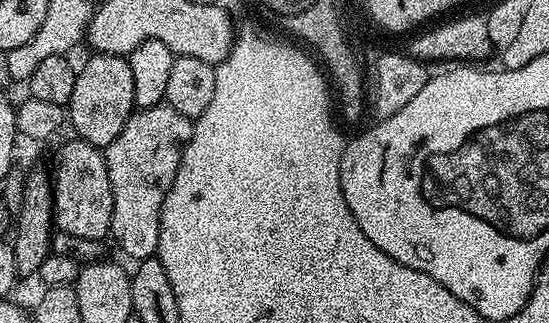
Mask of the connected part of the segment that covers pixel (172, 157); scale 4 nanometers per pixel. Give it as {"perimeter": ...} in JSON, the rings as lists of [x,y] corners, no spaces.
{"perimeter":[[[164,103],[151,107],[150,109],[137,109],[129,122],[123,127],[123,131],[119,131],[119,135],[110,145],[104,146],[105,166],[107,167],[107,175],[111,179],[111,195],[113,196],[113,214],[111,215],[111,237],[117,240],[117,245],[129,257],[134,257],[134,262],[140,263],[146,257],[152,257],[157,252],[157,244],[159,243],[159,223],[161,222],[161,208],[165,202],[167,191],[171,187],[171,183],[175,179],[175,175],[181,166],[181,157],[185,153],[185,144],[191,139],[193,134],[193,121],[190,118],[179,115],[179,111],[175,111],[169,105]]]}

